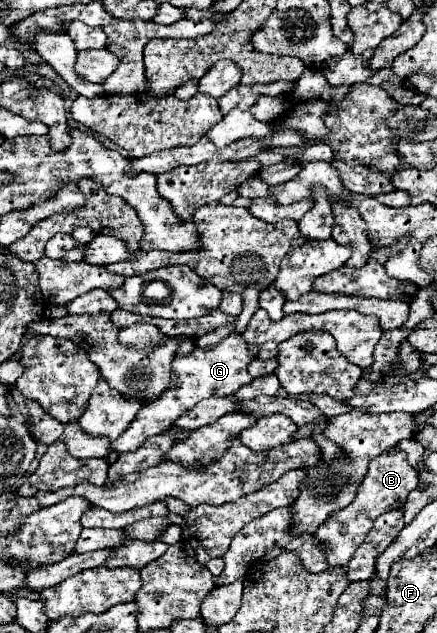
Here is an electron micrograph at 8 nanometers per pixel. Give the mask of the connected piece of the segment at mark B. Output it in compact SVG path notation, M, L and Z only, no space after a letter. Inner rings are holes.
M393 447L391 451L375 457L369 463L369 471L367 471L367 475L359 487L359 495L355 497L351 507L345 507L343 511L339 511L339 515L333 515L327 523L323 523L323 527L319 527L319 531L315 531L315 539L319 539L325 545L327 563L331 567L347 565L347 561L351 559L355 549L363 543L367 531L373 527L373 521L387 511L403 507L407 495L417 487L417 483L419 483L419 475L407 463L405 451Z

